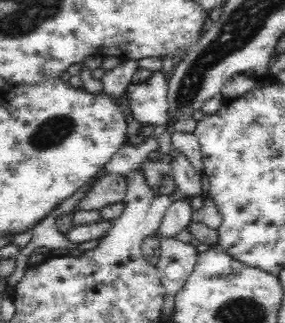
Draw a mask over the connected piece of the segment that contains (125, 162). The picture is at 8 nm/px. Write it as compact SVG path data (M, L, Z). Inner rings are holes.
M156 138L146 139L138 146L125 144L118 152L114 153L114 156L106 163L106 166L94 176L94 182L92 182L90 189L93 187L93 184L99 181L104 175L117 174L127 176L132 171L136 171L140 164L147 160L148 154L158 148Z

